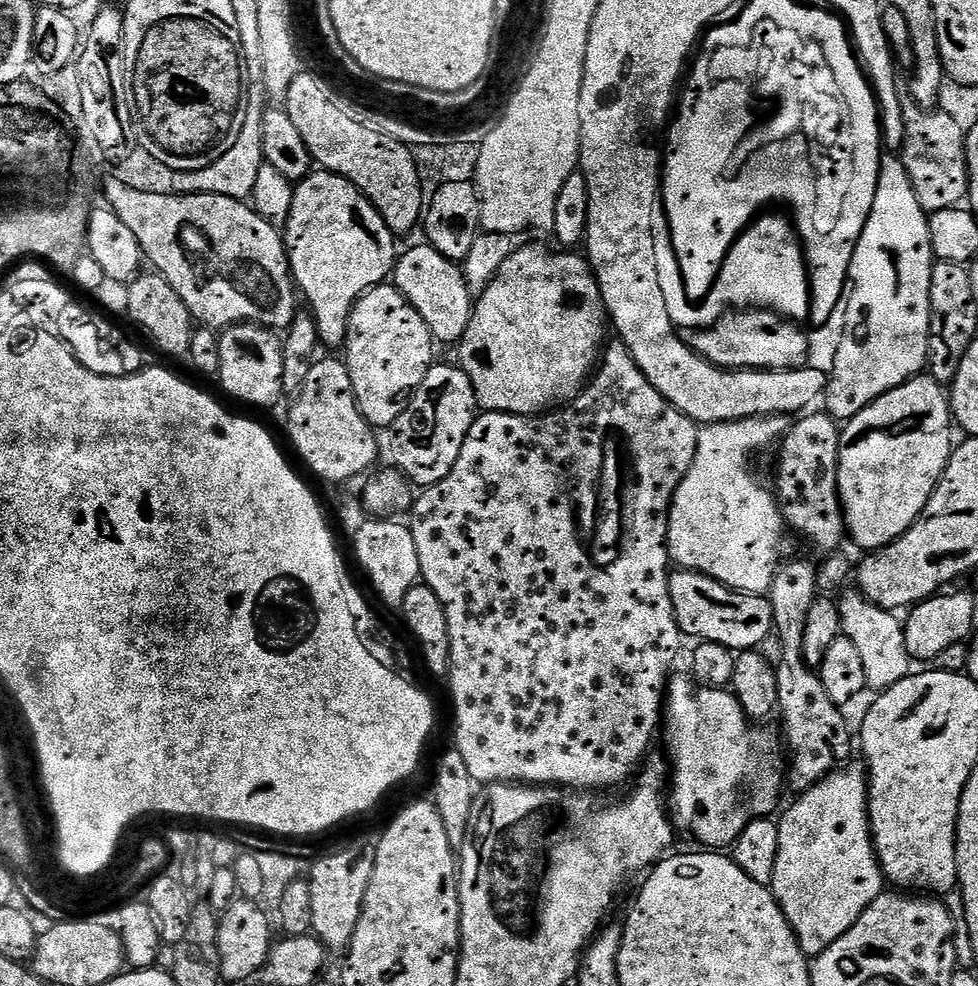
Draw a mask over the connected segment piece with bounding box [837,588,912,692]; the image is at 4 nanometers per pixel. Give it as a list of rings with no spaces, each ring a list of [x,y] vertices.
[[[845,589],[837,601],[843,624],[841,631],[858,647],[858,654],[865,663],[868,688],[874,692],[881,692],[896,685],[912,672],[912,659],[906,650],[903,625],[893,611],[870,603],[859,589],[850,589]]]

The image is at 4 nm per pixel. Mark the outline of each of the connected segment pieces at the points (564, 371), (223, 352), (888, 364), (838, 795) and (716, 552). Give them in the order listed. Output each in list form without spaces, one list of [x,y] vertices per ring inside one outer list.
[[[540,244],[517,247],[485,292],[475,297],[470,326],[466,326],[466,334],[458,345],[458,364],[474,386],[480,412],[539,416],[559,410],[584,391],[601,359],[606,344],[604,327],[609,327],[610,317],[600,293],[600,283],[583,255],[575,256],[577,253],[572,250],[559,251],[551,252]]]
[[[233,324],[220,332],[218,346],[222,362],[218,381],[228,396],[249,404],[252,408],[272,408],[285,395],[282,382],[284,341],[279,331],[261,324]]]
[[[888,204],[888,228],[868,228],[868,232],[864,233],[864,244],[859,244],[854,250],[848,271],[854,281],[851,311],[848,311],[848,336],[844,337],[842,349],[831,357],[832,370],[827,377],[826,411],[837,422],[853,420],[859,412],[866,410],[866,406],[882,398],[882,394],[925,371],[932,338],[930,286],[934,267],[928,218],[929,213],[920,204]]]
[[[852,762],[847,766],[837,768],[822,782],[799,793],[795,799],[796,801],[785,810],[784,817],[779,817],[778,820],[780,826],[778,830],[778,863],[774,865],[774,878],[770,887],[782,914],[788,919],[789,926],[796,931],[796,941],[799,942],[800,949],[804,951],[805,956],[815,958],[821,956],[831,944],[838,942],[838,938],[842,938],[842,934],[846,934],[846,930],[850,930],[850,926],[854,926],[854,922],[858,922],[858,918],[862,918],[865,910],[885,891],[886,881],[884,871],[880,869],[880,860],[876,857],[876,845],[872,843],[872,825],[868,819],[868,778],[863,763]]]
[[[752,416],[748,420],[731,420],[725,424],[710,424],[700,428],[700,437],[698,438],[698,450],[694,454],[694,462],[690,466],[690,470],[686,474],[686,478],[682,478],[682,482],[678,486],[676,496],[672,499],[672,509],[668,516],[668,554],[673,561],[677,560],[680,568],[689,568],[691,572],[701,572],[707,576],[712,576],[718,582],[722,582],[726,586],[730,586],[736,592],[749,592],[751,596],[768,594],[772,591],[772,583],[776,578],[776,573],[782,567],[782,559],[780,560],[780,551],[784,548],[784,532],[786,533],[786,521],[783,511],[774,495],[771,487],[763,488],[760,480],[754,473],[748,469],[748,459],[755,452],[760,452],[763,448],[768,448],[777,443],[783,437],[784,433],[790,428],[789,421],[784,416]]]

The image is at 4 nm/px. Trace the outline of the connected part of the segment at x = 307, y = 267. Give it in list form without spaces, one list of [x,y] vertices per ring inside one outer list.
[[[313,170],[308,173],[305,180],[299,181],[299,183],[295,185],[294,202],[290,206],[288,220],[282,225],[282,235],[284,237],[284,246],[288,249],[288,265],[292,267],[292,279],[296,281],[296,287],[302,293],[303,299],[304,296],[308,299],[309,305],[307,304],[307,307],[310,309],[314,319],[316,319],[321,345],[323,345],[325,349],[339,349],[348,338],[348,323],[350,322],[352,307],[359,302],[364,293],[376,287],[377,284],[385,283],[385,281],[393,275],[398,259],[398,251],[396,252],[397,237],[386,226],[382,214],[378,214],[376,207],[372,205],[351,182],[339,176],[338,173],[327,170]]]

